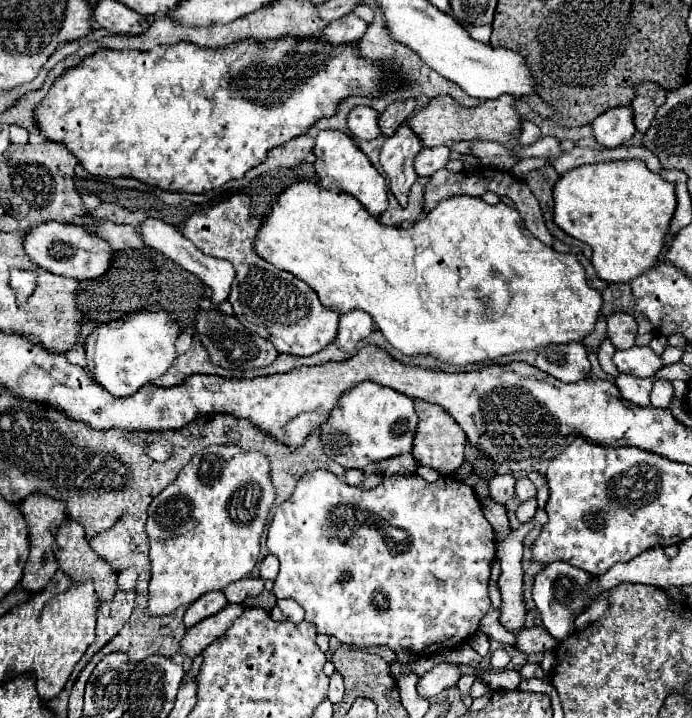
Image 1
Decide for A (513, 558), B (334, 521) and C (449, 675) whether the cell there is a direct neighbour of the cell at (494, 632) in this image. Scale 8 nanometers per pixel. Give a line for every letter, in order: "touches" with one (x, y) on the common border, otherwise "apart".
A: touches (503, 625)
B: touches (482, 617)
C: apart

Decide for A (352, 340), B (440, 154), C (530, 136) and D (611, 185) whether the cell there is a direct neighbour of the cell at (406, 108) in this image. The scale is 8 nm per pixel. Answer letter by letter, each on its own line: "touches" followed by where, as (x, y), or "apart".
A: apart
B: apart
C: apart
D: apart

